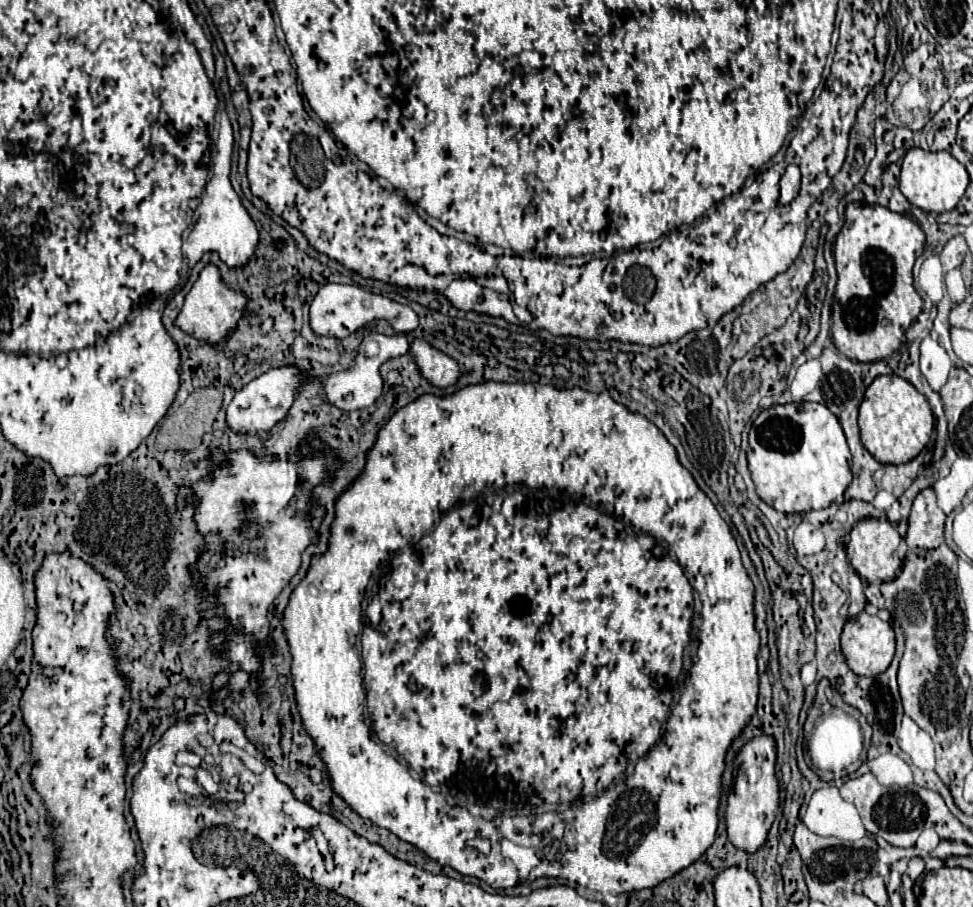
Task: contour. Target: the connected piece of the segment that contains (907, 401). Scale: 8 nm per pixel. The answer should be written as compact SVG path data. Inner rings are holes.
M878 376L866 390L860 404L860 436L866 450L882 464L908 464L930 442L934 414L926 398L900 376Z

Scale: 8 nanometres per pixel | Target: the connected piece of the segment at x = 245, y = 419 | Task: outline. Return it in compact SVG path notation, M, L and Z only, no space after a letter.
M285 365L284 368L274 368L262 374L260 378L252 380L248 386L244 386L240 392L236 392L234 400L230 402L226 410L226 422L236 432L248 432L258 434L260 438L266 438L270 428L282 420L288 412L288 408L294 402L296 390L302 388L304 378L298 368L294 365Z

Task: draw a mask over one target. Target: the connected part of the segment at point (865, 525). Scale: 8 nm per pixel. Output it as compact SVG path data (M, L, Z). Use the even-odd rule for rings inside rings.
M866 518L860 520L852 532L850 532L850 542L846 546L848 560L854 566L854 570L866 580L894 580L896 574L902 568L902 560L898 558L898 544L900 544L900 534L888 520L876 520L876 518Z

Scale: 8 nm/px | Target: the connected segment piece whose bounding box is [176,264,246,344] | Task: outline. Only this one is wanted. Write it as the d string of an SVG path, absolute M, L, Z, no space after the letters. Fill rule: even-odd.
M210 264L200 272L200 278L188 292L182 312L176 318L176 326L180 326L182 330L186 330L188 334L192 334L200 340L208 340L210 344L222 344L224 336L236 326L238 318L244 314L244 304L246 304L246 298L242 294L230 290L220 280L218 268Z

